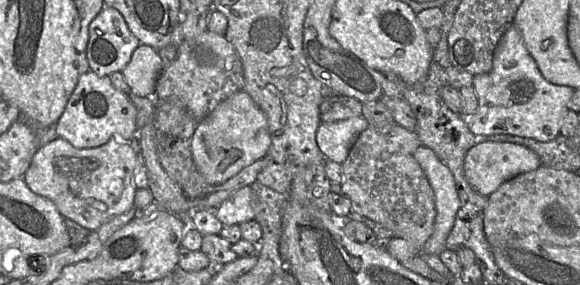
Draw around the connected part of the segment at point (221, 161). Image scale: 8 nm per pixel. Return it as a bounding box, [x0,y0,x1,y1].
[191,91,271,185]

